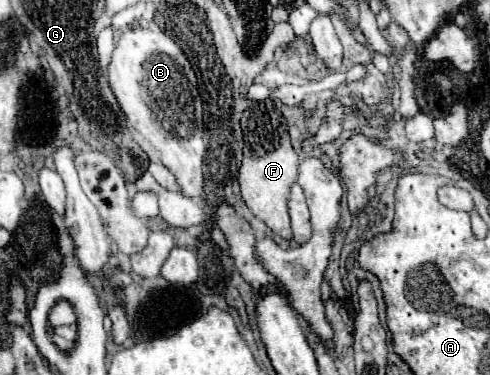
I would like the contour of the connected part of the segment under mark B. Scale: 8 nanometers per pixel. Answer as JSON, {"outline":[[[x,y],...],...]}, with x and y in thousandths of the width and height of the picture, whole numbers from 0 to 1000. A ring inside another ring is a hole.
{"outline":[[[267,72],[247,88],[218,184],[222,227],[259,323],[329,408],[329,429],[361,472],[378,525],[418,525],[410,504],[414,376],[414,269],[390,163],[365,120],[337,88]]]}

